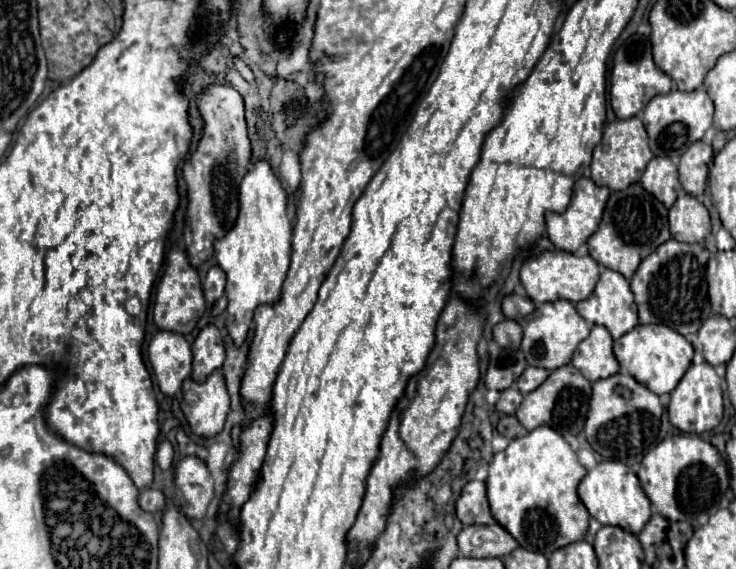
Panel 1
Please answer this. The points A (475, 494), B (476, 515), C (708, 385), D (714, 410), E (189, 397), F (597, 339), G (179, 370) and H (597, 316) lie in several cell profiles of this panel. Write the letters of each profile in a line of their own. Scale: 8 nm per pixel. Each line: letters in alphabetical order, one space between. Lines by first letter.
A B
C D
E
F
G
H

